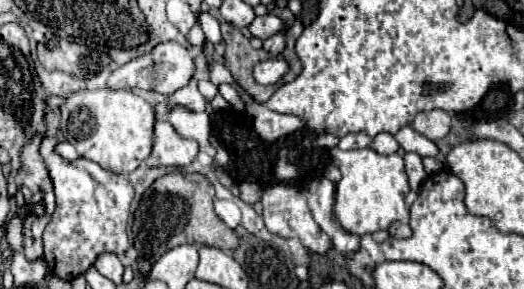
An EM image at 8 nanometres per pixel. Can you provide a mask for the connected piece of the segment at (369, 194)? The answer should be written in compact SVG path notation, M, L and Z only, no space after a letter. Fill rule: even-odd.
M337 146L329 150L333 162L341 170L341 182L335 192L333 212L341 226L351 234L373 234L385 230L391 222L409 222L409 208L405 204L405 194L409 192L407 174L403 168L403 158L399 154L377 154L373 148L363 150L339 150Z

